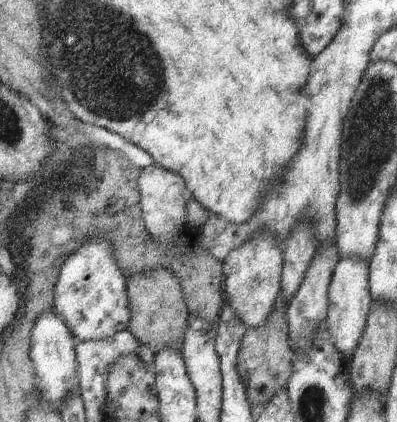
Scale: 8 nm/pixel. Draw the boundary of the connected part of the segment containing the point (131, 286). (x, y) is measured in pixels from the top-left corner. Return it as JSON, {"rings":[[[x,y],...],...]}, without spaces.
{"rings":[[[163,267],[139,272],[128,279],[128,295],[131,322],[127,331],[143,346],[153,350],[156,356],[167,347],[182,352],[191,312],[186,303],[186,293],[174,273]]]}

